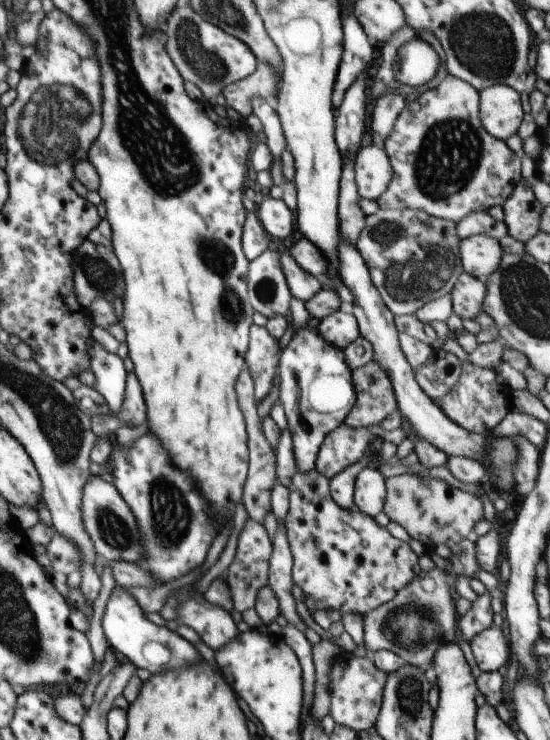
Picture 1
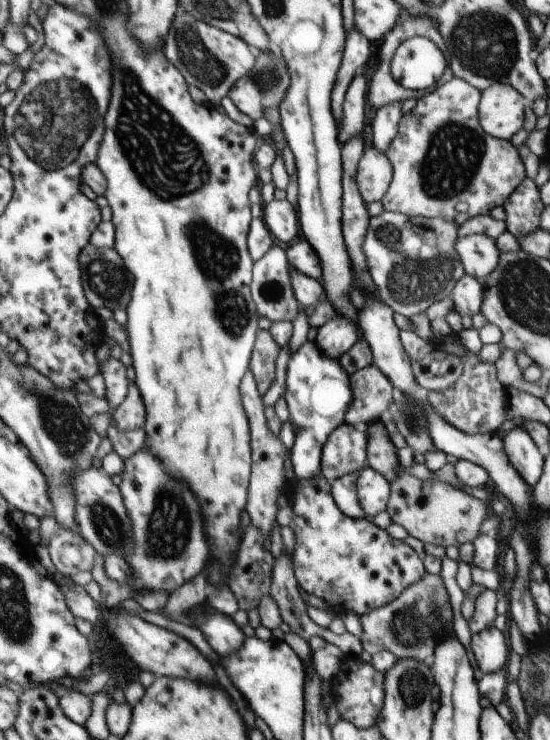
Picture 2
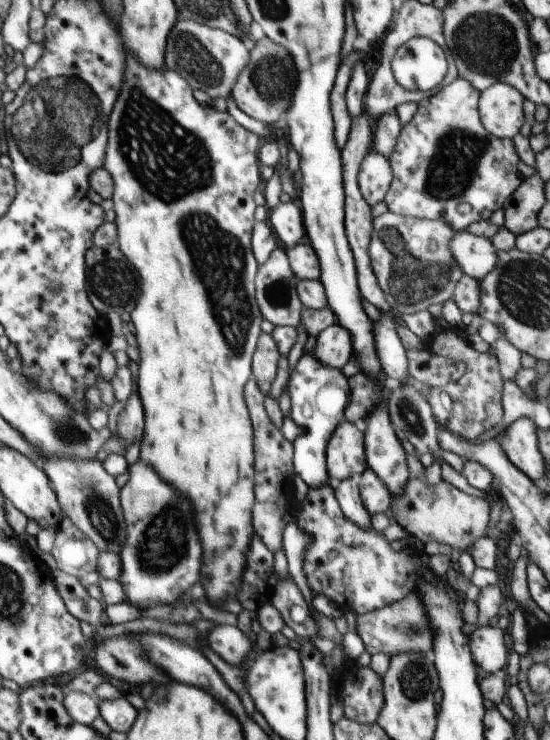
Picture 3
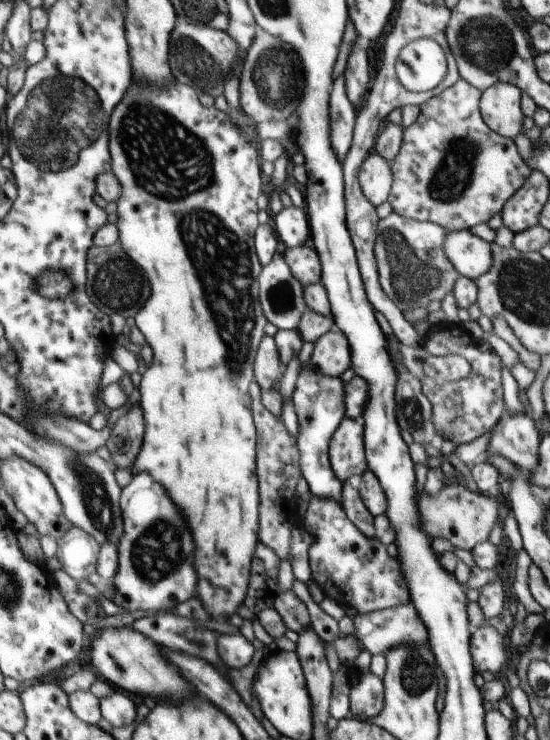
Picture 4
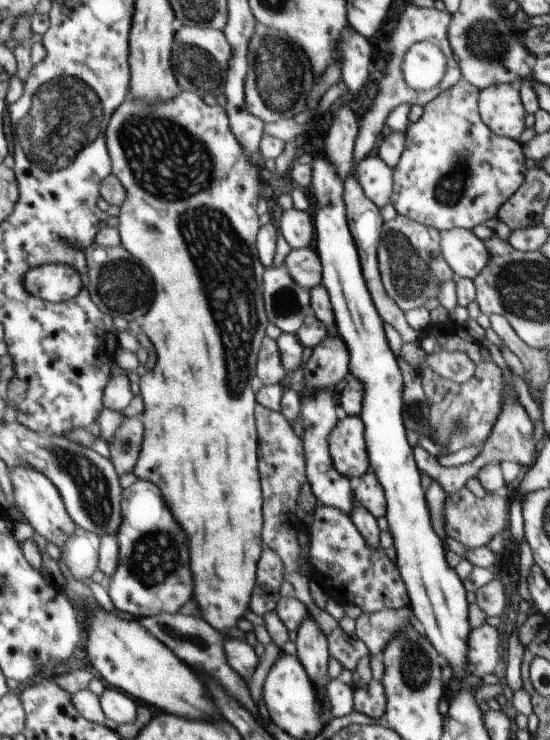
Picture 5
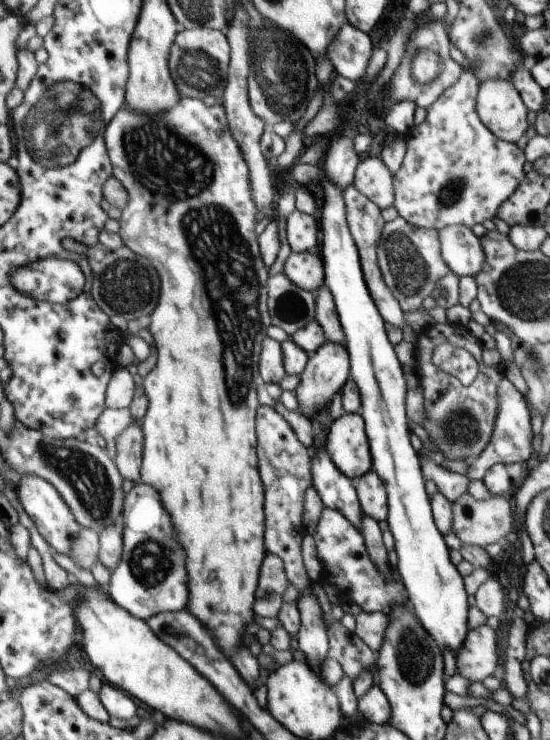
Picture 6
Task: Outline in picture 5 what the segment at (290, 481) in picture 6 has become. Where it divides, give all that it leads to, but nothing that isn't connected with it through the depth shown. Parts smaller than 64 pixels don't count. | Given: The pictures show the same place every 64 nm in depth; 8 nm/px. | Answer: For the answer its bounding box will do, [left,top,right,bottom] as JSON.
[255,408,338,637]

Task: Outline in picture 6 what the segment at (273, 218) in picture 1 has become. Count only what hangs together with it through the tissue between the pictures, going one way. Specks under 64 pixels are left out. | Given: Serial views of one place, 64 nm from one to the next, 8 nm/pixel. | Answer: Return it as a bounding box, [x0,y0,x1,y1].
[285,209,317,252]

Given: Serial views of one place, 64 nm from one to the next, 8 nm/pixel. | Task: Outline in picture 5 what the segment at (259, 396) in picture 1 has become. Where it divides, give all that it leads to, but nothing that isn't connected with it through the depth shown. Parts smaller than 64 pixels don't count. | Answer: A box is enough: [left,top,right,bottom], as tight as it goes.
[255,335,286,386]

